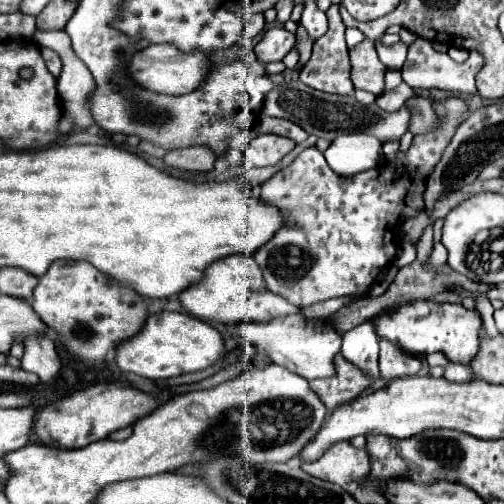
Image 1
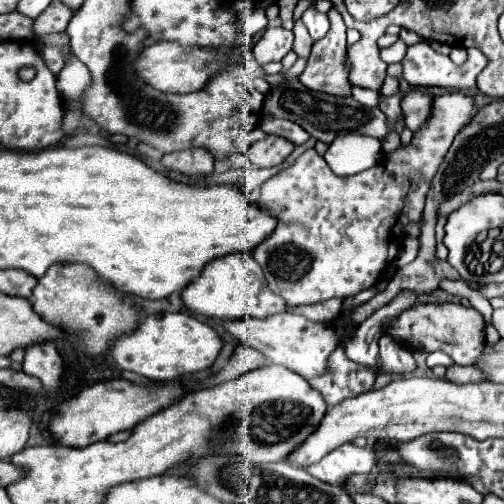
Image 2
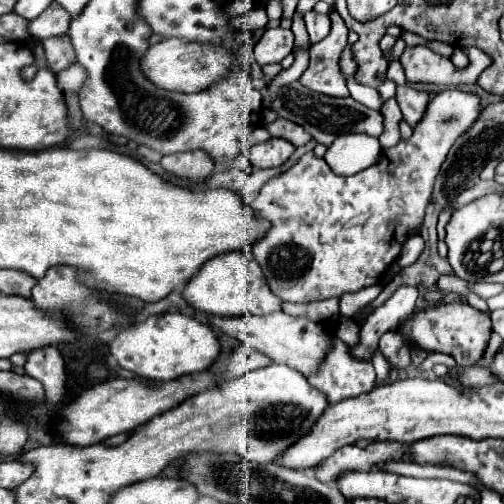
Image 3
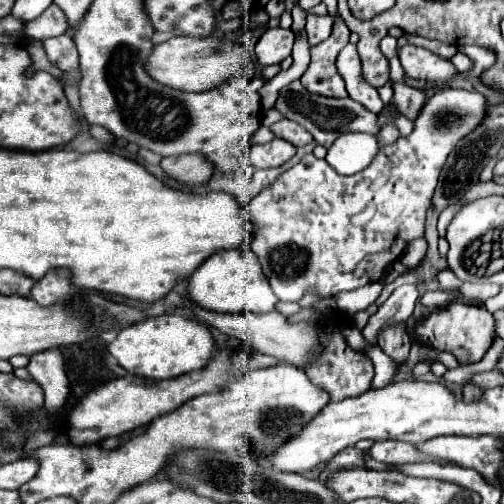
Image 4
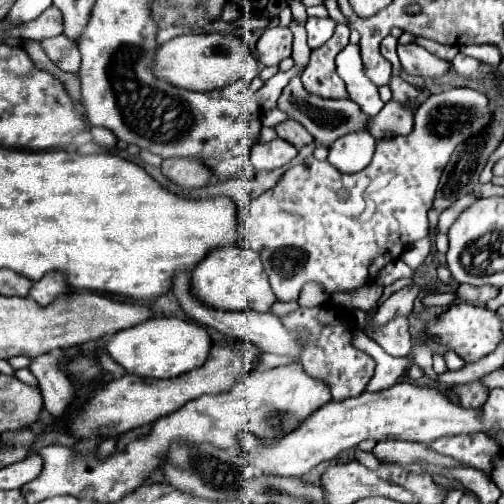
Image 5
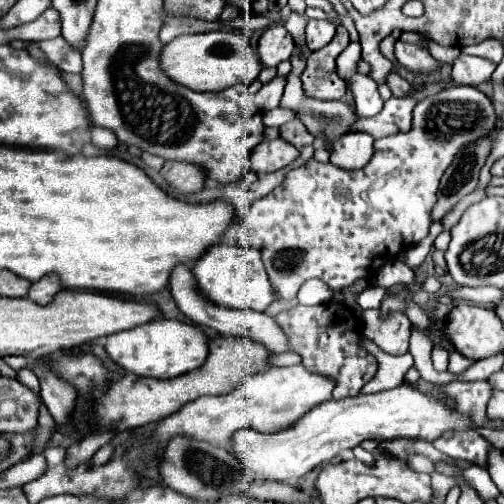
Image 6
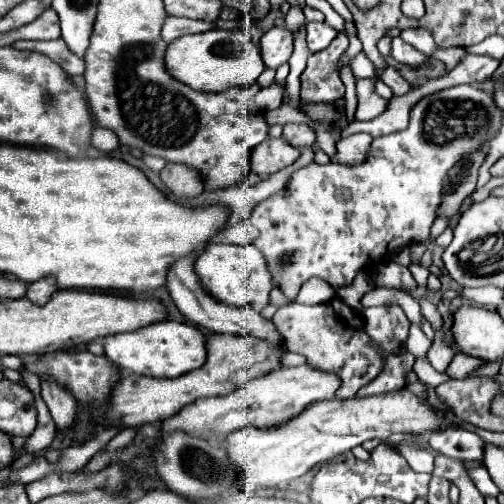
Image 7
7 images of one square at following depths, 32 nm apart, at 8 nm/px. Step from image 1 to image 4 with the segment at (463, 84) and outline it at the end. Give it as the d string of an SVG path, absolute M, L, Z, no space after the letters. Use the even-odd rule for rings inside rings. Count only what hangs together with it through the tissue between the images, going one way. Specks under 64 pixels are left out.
M406 44L398 52L404 72L410 78L422 78L432 82L446 82L454 76L454 66L450 60L444 60L436 54L432 54L426 48ZM470 46L470 52L468 56L474 60L474 70L470 72L470 76L480 76L486 68L494 66L496 64L496 52L490 50L490 48L484 48L484 46Z

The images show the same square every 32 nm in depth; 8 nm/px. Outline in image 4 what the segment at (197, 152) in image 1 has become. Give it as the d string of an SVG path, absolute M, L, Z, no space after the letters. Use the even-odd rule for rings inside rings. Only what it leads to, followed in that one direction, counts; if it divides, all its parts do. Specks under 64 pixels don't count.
M202 156L162 158L160 166L168 176L172 176L174 180L178 180L182 184L188 184L188 186L206 184L214 174L212 164L208 164L208 160L204 160Z

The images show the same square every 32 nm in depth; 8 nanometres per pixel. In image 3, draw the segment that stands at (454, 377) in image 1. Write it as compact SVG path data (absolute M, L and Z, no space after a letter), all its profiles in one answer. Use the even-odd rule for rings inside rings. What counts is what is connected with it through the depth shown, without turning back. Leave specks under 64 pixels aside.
M464 368L460 382L462 382L462 386L490 386L490 384L496 384L498 380L488 370L482 370L482 368Z

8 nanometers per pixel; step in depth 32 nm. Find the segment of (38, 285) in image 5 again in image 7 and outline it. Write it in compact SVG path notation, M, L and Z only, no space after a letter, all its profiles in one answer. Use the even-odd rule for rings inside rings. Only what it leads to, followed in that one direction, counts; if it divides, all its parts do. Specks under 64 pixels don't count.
M48 276L48 278L42 278L38 282L28 284L26 298L38 306L44 306L54 292L56 292L56 280L52 280L52 276Z

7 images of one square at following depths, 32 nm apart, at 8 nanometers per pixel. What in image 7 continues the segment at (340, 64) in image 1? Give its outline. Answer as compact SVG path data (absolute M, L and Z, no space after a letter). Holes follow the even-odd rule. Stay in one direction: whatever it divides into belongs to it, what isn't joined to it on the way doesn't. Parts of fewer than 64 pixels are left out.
M338 34L338 38L318 54L308 58L308 66L302 72L302 90L300 98L304 104L318 102L334 102L344 96L344 84L338 76L338 58L346 52L348 38L346 34Z

